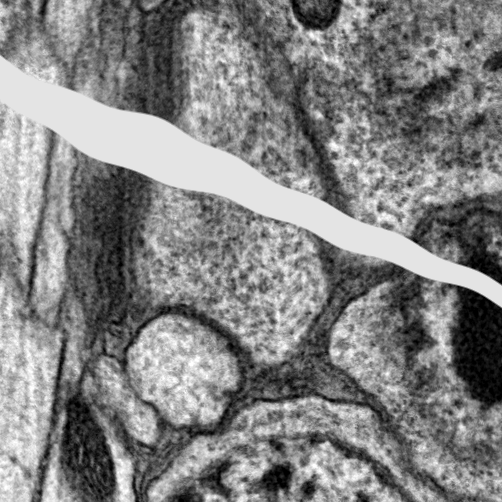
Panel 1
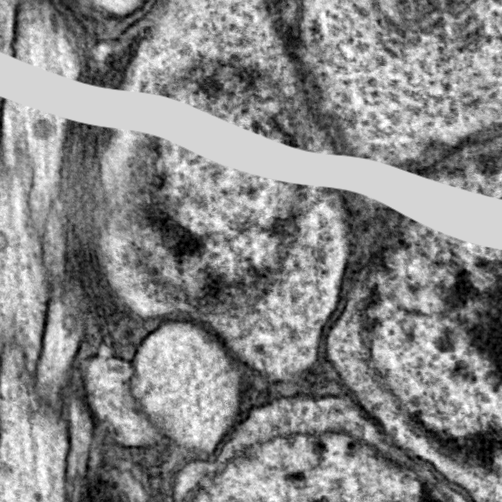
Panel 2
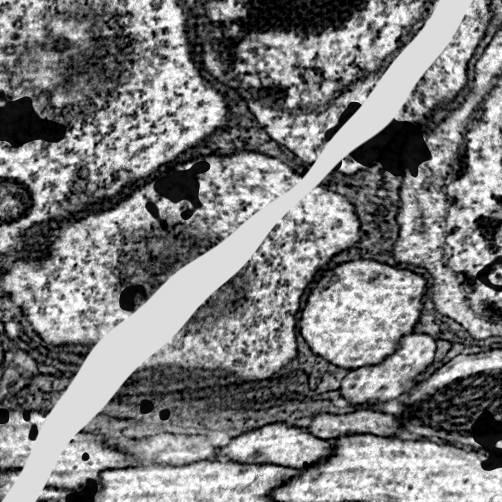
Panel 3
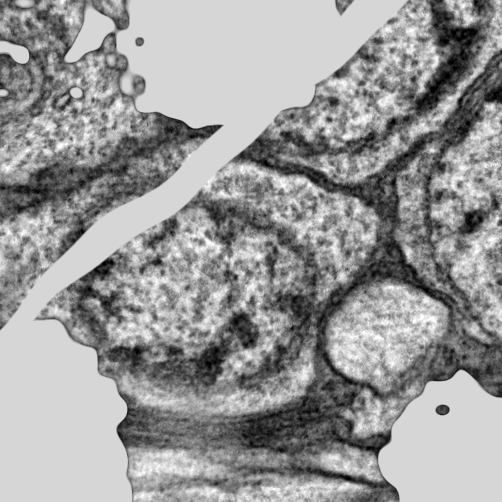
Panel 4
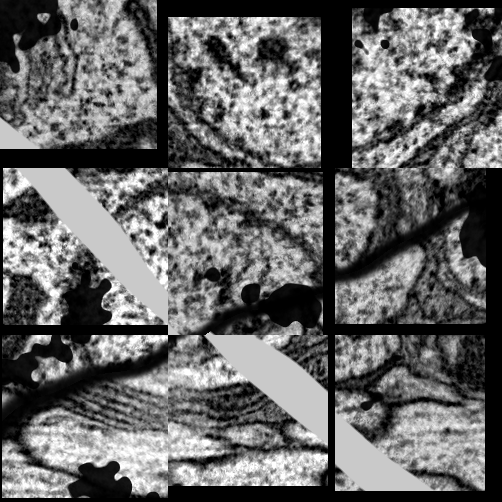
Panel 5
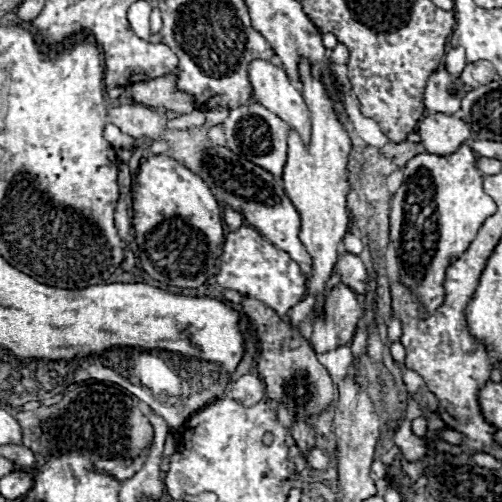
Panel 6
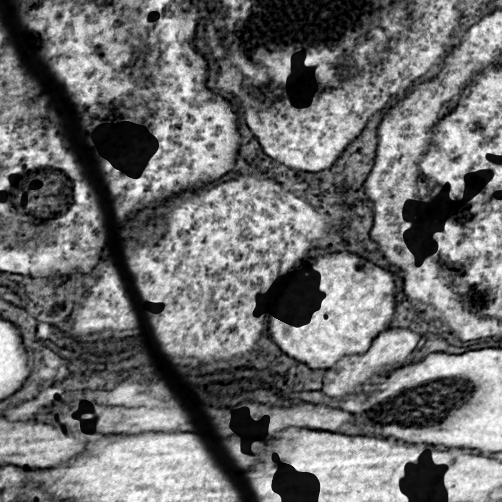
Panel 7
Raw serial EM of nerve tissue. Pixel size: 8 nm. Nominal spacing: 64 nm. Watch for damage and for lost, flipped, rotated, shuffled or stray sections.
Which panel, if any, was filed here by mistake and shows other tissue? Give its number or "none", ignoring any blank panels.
6

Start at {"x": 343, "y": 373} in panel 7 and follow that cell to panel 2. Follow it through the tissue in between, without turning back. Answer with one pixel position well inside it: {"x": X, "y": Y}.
{"x": 107, "y": 384}

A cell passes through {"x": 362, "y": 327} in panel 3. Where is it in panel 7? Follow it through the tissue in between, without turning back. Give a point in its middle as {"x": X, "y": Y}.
{"x": 330, "y": 309}

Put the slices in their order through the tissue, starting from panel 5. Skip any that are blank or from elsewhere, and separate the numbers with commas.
5, 4, 2, 3, 1, 7

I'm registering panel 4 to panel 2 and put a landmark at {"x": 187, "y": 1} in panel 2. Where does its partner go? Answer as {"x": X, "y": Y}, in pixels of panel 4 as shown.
{"x": 8, "y": 304}

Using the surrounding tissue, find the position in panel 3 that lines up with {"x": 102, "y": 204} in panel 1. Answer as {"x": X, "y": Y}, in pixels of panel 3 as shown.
{"x": 202, "y": 404}

